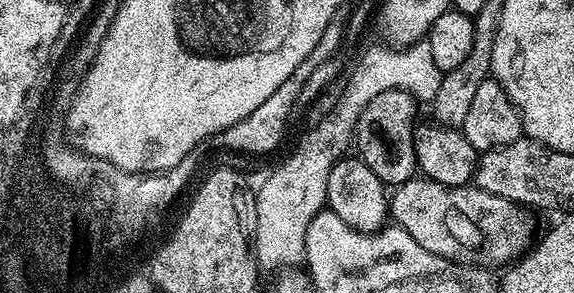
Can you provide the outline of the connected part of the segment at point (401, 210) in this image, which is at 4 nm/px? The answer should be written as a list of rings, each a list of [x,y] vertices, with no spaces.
[[[426,178],[406,180],[389,196],[390,219],[407,231],[417,245],[443,260],[468,266],[507,266],[524,255],[529,248],[526,214],[512,200],[497,198],[480,188],[439,184]]]

